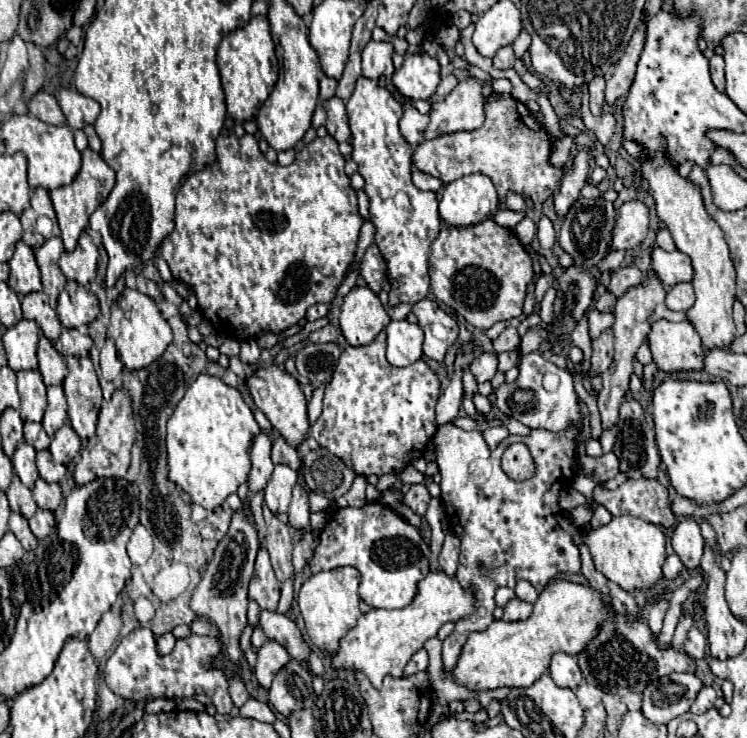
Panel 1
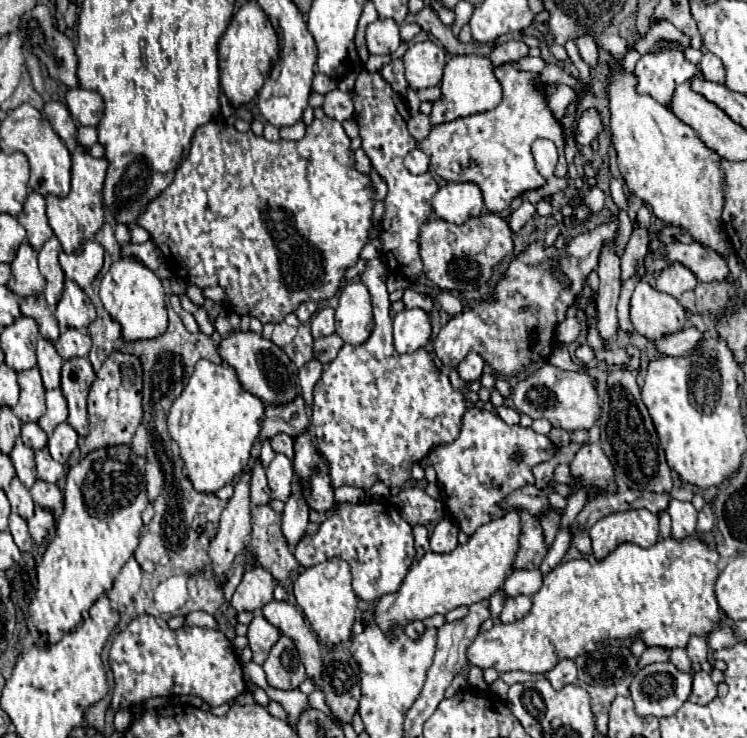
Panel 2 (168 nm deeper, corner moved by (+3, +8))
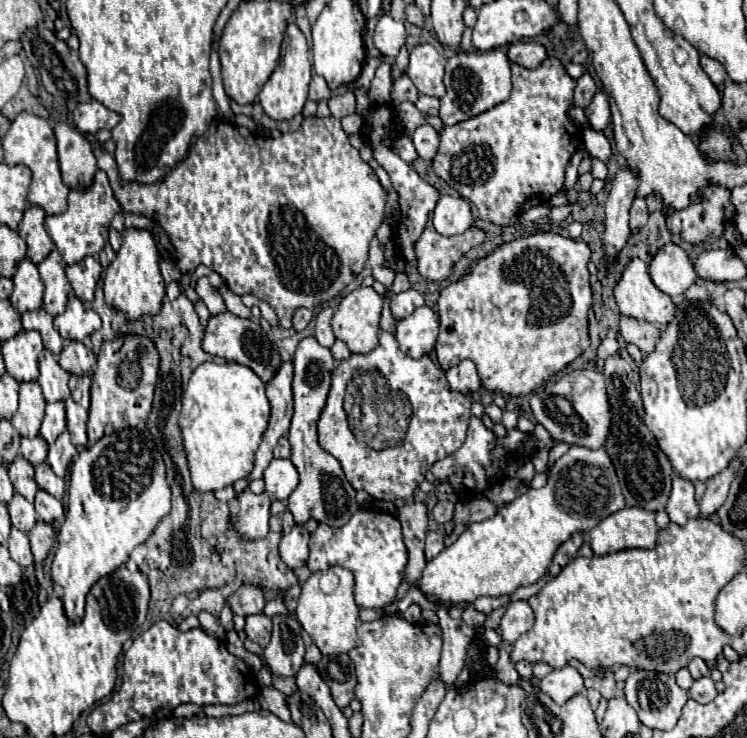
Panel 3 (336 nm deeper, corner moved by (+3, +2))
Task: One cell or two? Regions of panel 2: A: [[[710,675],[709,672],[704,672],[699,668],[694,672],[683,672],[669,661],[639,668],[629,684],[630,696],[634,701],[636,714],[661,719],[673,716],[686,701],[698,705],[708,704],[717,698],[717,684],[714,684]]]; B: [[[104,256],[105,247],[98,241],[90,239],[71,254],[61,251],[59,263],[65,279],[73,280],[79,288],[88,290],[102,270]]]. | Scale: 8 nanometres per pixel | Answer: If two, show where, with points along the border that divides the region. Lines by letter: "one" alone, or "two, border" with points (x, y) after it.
A: two, border (693, 672), (691, 690), (687, 697), (688, 700)
B: one

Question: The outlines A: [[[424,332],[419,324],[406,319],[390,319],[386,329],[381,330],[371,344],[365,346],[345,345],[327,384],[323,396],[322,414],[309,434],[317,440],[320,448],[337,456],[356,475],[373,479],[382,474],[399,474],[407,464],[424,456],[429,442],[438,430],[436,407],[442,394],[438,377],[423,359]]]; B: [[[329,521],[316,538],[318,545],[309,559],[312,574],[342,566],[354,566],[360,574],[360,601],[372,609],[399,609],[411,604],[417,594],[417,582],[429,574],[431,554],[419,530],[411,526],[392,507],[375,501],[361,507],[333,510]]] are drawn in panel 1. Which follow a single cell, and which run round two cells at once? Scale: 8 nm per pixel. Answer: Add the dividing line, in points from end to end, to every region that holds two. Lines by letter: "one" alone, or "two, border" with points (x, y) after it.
A: two, border (386, 329), (385, 357), (392, 365), (406, 366), (420, 358)
B: one

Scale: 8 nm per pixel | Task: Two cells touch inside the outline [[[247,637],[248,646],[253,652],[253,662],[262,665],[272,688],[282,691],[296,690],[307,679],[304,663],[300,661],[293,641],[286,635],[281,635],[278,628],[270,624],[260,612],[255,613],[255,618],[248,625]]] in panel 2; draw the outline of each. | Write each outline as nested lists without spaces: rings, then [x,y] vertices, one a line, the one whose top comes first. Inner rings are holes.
[[[255,613],[255,618],[248,625],[248,646],[253,652],[253,662],[263,665],[269,656],[270,649],[278,642],[281,632],[261,615]]]
[[[286,635],[270,649],[262,665],[268,684],[278,690],[296,690],[307,679],[304,663],[300,661],[297,648]]]

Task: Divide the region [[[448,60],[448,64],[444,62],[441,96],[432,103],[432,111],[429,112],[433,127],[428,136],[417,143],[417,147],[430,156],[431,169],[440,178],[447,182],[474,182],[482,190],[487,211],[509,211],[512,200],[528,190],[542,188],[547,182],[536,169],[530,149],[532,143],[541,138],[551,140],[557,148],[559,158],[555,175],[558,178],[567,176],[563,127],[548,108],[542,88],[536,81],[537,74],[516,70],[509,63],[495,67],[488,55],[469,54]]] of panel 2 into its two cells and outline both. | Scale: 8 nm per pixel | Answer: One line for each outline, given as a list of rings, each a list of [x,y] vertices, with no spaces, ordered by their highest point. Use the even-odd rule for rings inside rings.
[[[469,54],[450,57],[448,60],[450,61],[448,64],[447,61],[444,62],[441,96],[432,103],[432,111],[429,112],[431,126],[438,126],[472,114],[489,112],[502,101],[502,88],[495,78],[495,66],[490,62],[488,55]]]
[[[505,63],[495,67],[495,78],[502,88],[502,101],[494,110],[456,118],[451,122],[433,126],[428,136],[417,143],[417,147],[430,156],[431,169],[440,178],[447,182],[474,182],[478,184],[484,196],[485,209],[489,212],[499,213],[503,210],[509,211],[510,202],[521,196],[522,193],[542,188],[547,182],[546,178],[543,178],[536,169],[536,162],[534,162],[535,159],[530,149],[535,140],[547,138],[555,144],[559,155],[555,171],[558,178],[567,176],[568,164],[564,158],[563,127],[548,108],[542,88],[536,81],[537,74],[516,70],[511,64]]]

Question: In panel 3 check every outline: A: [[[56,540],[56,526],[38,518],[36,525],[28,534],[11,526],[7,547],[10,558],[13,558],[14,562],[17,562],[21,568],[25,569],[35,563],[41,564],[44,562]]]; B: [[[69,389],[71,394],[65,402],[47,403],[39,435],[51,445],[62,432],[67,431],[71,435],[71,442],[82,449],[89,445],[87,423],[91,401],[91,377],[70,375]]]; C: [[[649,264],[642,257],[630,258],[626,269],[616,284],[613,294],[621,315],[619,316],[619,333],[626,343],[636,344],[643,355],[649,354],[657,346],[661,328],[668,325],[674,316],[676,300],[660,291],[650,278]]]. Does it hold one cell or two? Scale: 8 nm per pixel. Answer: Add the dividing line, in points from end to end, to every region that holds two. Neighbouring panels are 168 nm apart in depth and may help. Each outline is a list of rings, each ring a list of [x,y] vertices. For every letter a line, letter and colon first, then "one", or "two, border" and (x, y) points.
A: two, border (28, 534), (30, 551), (35, 562)
B: two, border (64, 402), (65, 416), (67, 430)
C: two, border (621, 315), (645, 319), (653, 322), (660, 328)

